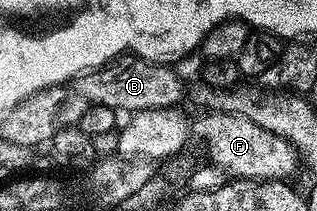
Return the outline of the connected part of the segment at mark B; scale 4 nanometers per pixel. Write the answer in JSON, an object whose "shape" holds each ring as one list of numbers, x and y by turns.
{"shape":[[118,57,104,67,87,71,76,80,75,86,84,97,86,104,107,105,119,113,146,111,149,108,159,109,173,107,183,99,181,79,172,66,163,63,151,63,148,59,136,57]]}

